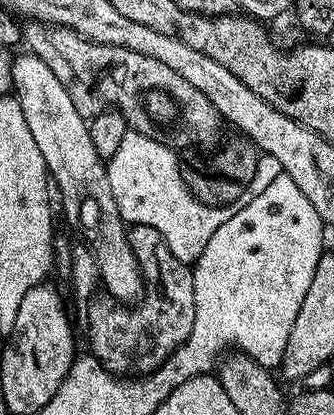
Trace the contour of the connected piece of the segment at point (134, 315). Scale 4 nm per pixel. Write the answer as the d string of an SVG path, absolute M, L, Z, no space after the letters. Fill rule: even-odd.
M132 225L127 238L133 247L133 255L137 255L137 263L141 267L143 296L134 307L114 301L112 297L106 295L96 296L87 309L87 337L91 340L90 352L105 369L114 373L116 377L145 377L153 370L160 369L165 359L175 353L177 347L185 343L185 339L189 339L189 331L193 331L193 315L195 314L193 269L188 262L181 260L176 250L169 248L161 231L157 231L157 227Z

